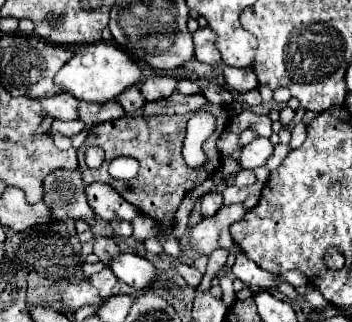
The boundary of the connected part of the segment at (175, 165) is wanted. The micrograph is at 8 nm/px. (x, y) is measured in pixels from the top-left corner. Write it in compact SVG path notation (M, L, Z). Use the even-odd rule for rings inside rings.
M207 101L205 111L213 113L213 117L217 119L217 129L215 133L203 143L203 151L207 153L207 163L199 169L191 169L183 155L181 155L181 145L185 139L185 123L187 123L187 115L185 117L121 117L115 121L107 121L107 123L99 123L93 125L89 131L89 137L85 139L85 143L79 147L79 169L83 173L85 183L93 183L93 181L105 181L109 183L123 199L127 199L129 203L133 203L139 213L149 215L157 221L163 221L165 225L173 223L175 211L181 203L181 199L187 195L187 191L191 191L195 185L199 185L201 181L205 181L209 175L213 175L219 167L221 167L221 155L215 147L217 137L225 131L231 115L223 105L213 105ZM85 147L103 147L105 151L105 163L99 169L89 169L83 163L83 155L85 155ZM117 155L129 155L135 157L141 165L139 175L133 177L131 181L117 181L107 173L107 165L109 161L113 161Z

